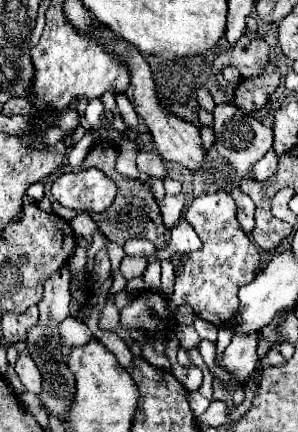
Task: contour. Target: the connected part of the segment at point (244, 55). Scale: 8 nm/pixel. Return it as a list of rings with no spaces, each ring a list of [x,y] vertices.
[[[242,36],[234,48],[220,52],[212,64],[212,68],[222,70],[226,66],[236,66],[242,76],[260,76],[270,62],[274,62],[274,48],[264,40],[250,40]]]

